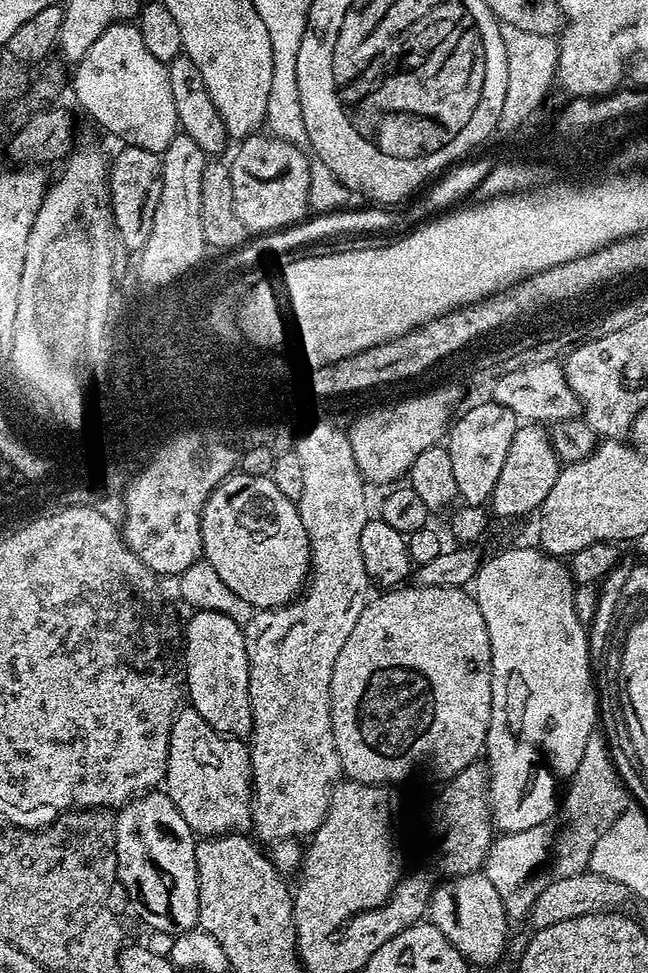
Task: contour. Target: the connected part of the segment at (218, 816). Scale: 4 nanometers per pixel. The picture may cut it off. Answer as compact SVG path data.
M190 706L181 707L172 720L164 784L197 837L244 834L253 827L252 757L245 741L216 732Z

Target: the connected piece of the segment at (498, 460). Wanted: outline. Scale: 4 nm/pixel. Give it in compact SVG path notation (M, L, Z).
M495 402L464 408L461 413L455 417L446 436L450 466L454 466L456 495L465 505L487 505L492 499L494 486L498 486L498 474L502 474L506 454L510 454L510 442L514 442L518 418L514 410L506 410L506 406Z

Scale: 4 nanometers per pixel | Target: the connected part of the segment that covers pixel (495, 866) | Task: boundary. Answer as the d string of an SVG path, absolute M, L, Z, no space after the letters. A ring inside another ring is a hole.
M539 824L530 830L500 834L488 847L486 875L490 882L494 882L494 890L498 890L509 917L523 917L540 897L542 884L531 880L531 876L535 874L536 867L548 856L548 847L552 844L552 836L548 830L550 830L548 824Z

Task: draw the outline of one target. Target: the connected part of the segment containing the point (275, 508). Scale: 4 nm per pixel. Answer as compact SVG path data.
M240 470L226 477L226 479L208 495L208 501L204 503L204 509L200 511L200 533L202 534L202 546L204 547L202 553L203 559L208 560L210 566L214 566L218 578L222 578L222 582L226 582L226 586L230 586L230 590L234 590L234 594L238 594L238 598L246 598L246 602L250 602L253 609L281 608L283 604L288 604L290 601L295 600L297 596L301 595L302 589L309 579L310 569L312 567L310 542L306 534L306 526L302 526L302 518L300 517L300 509L297 501L286 498L286 494L282 494L282 490L278 490L278 486L274 486L271 475L248 476L243 470Z

